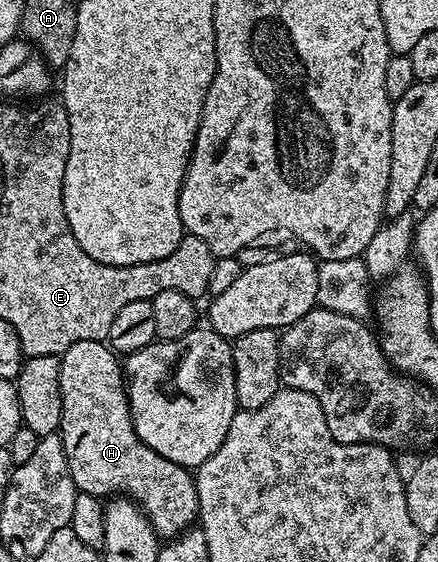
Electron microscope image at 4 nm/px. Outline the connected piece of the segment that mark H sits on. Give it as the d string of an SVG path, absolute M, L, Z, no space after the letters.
M80 340L60 357L60 396L64 400L60 433L74 487L103 500L125 496L137 502L159 539L177 538L191 529L198 516L194 474L187 467L172 464L172 460L164 460L160 452L152 452L136 436L119 355L106 342Z

